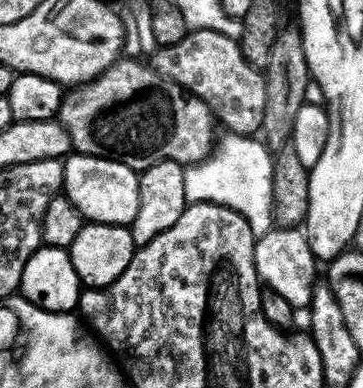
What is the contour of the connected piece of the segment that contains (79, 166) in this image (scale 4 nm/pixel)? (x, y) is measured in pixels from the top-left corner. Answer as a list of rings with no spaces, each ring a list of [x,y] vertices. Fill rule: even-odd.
[[[74,155],[65,162],[65,196],[87,222],[95,225],[134,225],[140,211],[140,177],[119,161]]]

